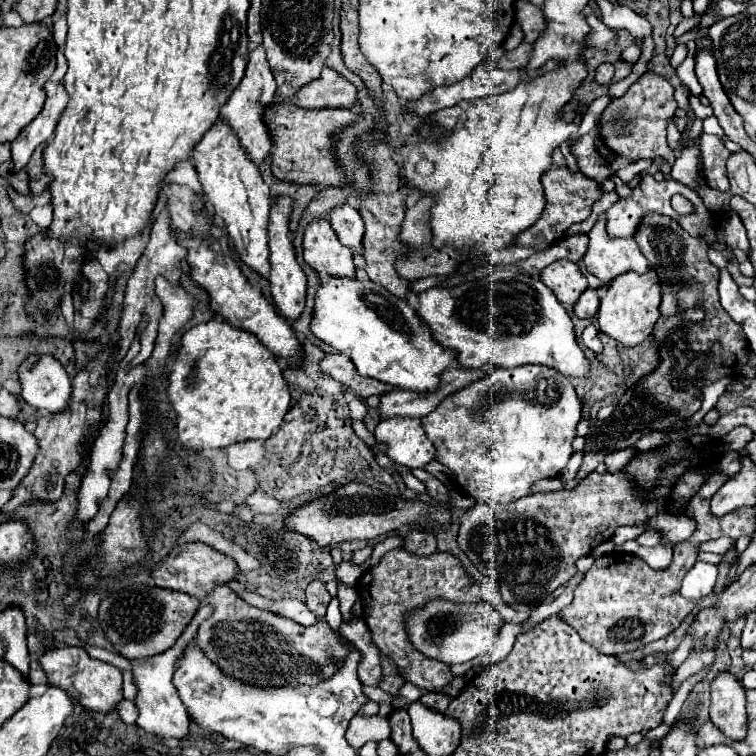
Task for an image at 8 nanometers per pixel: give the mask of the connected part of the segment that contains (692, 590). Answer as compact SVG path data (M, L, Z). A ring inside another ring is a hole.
M698 560L698 562L688 570L688 574L684 576L682 586L680 586L680 594L682 594L686 600L702 602L702 598L708 596L708 594L714 590L716 578L718 578L718 566Z

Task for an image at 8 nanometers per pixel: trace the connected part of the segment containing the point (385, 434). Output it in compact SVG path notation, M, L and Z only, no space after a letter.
M388 418L376 426L376 442L386 446L386 456L408 468L424 468L436 460L434 446L426 438L420 420Z

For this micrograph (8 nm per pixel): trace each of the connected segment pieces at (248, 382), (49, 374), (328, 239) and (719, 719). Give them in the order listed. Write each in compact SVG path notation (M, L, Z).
M210 320L184 332L174 366L168 374L168 400L176 412L178 440L190 450L226 448L236 442L266 440L280 428L290 408L290 392L272 352L268 352L256 336L236 330L224 320Z
M42 354L34 364L20 364L18 378L22 384L20 396L26 404L52 414L66 410L72 386L66 370L56 358Z
M324 218L312 220L304 228L304 260L322 276L346 276L354 278L352 252L340 244L330 222Z
M722 672L712 682L712 724L732 740L746 738L748 720L744 710L744 686L730 672Z

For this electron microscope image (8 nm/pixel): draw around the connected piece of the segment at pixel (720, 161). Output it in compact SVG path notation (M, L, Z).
M708 134L700 136L700 150L702 150L702 164L708 186L718 192L728 192L730 182L726 176L726 160L730 156L730 150L722 144L718 136L708 136Z

